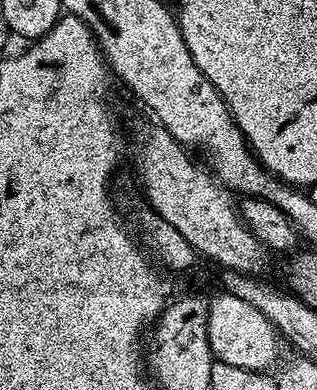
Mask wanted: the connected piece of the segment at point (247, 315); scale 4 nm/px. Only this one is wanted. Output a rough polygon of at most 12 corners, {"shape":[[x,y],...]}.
{"shape":[[220,293],[209,302],[217,363],[271,372],[280,332],[254,305]]}

